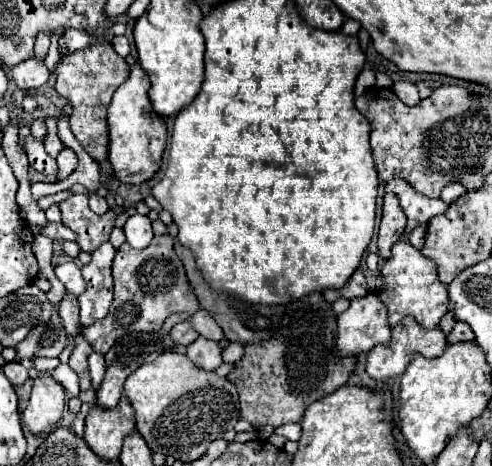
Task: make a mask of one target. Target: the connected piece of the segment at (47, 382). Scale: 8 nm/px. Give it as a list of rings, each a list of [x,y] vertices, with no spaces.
[[[41,373],[35,377],[33,391],[29,397],[27,407],[21,413],[25,427],[39,435],[43,431],[53,431],[55,425],[61,421],[65,411],[65,389],[49,377],[49,373]]]

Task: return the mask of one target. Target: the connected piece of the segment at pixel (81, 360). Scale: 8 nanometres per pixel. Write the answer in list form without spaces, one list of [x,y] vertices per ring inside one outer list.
[[[81,334],[75,336],[74,340],[77,340],[77,349],[72,352],[69,365],[79,377],[81,391],[85,391],[92,386],[88,370],[88,356],[92,352],[92,347]]]

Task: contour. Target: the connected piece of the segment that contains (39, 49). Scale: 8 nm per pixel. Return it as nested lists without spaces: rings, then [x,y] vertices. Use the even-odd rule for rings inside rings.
[[[39,33],[37,41],[35,41],[35,55],[37,55],[37,59],[39,61],[45,59],[47,51],[49,51],[49,35],[47,33]]]

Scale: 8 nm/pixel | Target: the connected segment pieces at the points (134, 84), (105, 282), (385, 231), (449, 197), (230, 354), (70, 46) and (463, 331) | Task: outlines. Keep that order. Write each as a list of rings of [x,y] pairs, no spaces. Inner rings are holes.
[[[139,65],[131,67],[127,81],[115,91],[107,107],[109,125],[109,163],[113,175],[123,183],[143,183],[155,175],[161,165],[161,155],[167,143],[165,121],[153,113],[151,101],[147,97],[149,79]]]
[[[111,241],[101,243],[93,253],[91,261],[81,267],[87,289],[77,297],[81,309],[81,325],[87,327],[91,321],[99,321],[107,317],[109,305],[113,301],[113,279],[111,279],[111,263],[115,257],[115,247]]]
[[[385,193],[383,199],[383,217],[381,217],[381,225],[379,225],[379,255],[383,259],[391,257],[391,247],[393,243],[397,243],[397,239],[401,237],[403,229],[405,229],[407,217],[403,215],[399,201],[395,199],[393,193]]]
[[[447,183],[447,185],[443,187],[439,199],[443,199],[443,201],[449,205],[449,203],[453,203],[455,199],[459,199],[465,191],[467,191],[467,187],[465,187],[463,183]]]
[[[231,342],[222,352],[223,362],[233,364],[244,354],[244,348],[240,343]],[[235,348],[238,348],[238,351]]]
[[[67,31],[63,37],[61,37],[61,41],[59,41],[59,51],[61,53],[67,53],[67,51],[75,51],[75,49],[83,49],[83,47],[87,47],[89,43],[93,43],[93,39],[87,35],[87,33],[83,33],[83,31]]]
[[[455,323],[455,327],[453,327],[453,331],[447,335],[447,343],[449,345],[455,345],[455,343],[463,343],[463,341],[473,341],[475,337],[473,337],[473,331],[471,331],[471,327],[467,327],[465,323]]]

